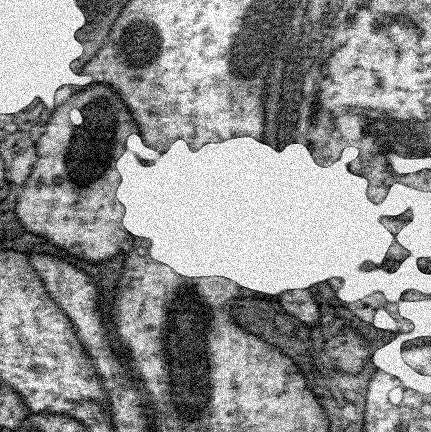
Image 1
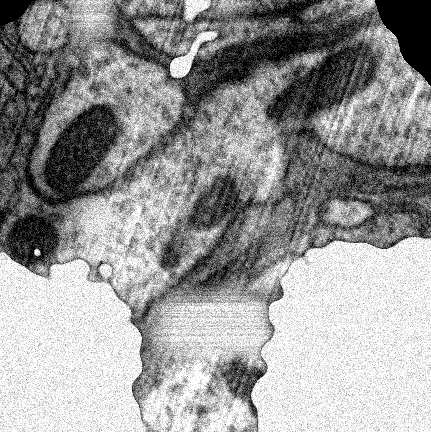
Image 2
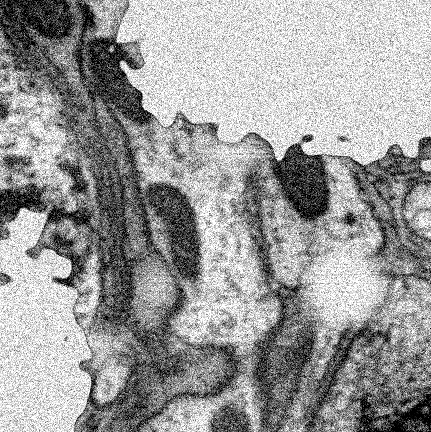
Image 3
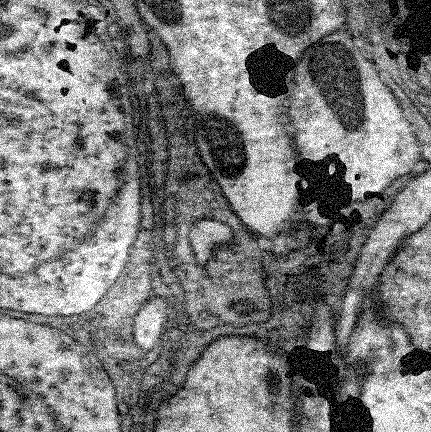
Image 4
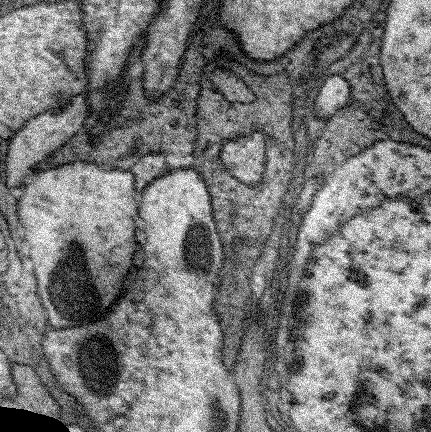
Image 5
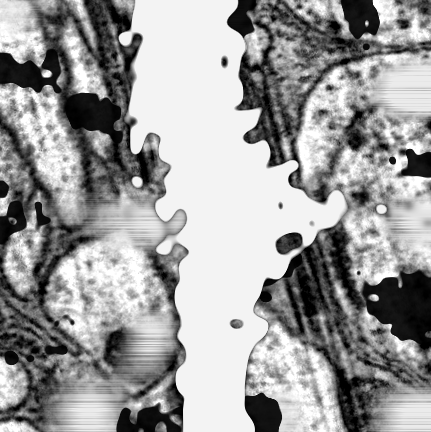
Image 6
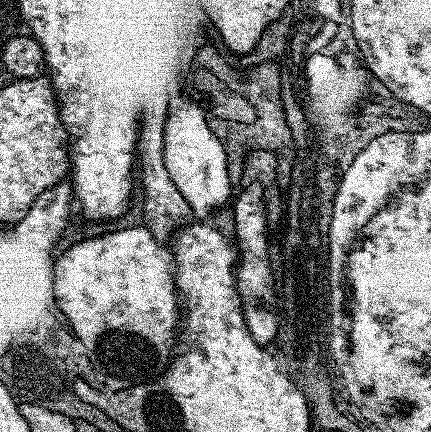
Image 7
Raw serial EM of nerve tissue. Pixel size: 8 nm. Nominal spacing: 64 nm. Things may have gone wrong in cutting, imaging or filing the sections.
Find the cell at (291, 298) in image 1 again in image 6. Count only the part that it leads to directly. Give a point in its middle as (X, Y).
(253, 40)

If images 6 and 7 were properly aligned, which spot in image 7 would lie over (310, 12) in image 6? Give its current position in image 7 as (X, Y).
(384, 69)

